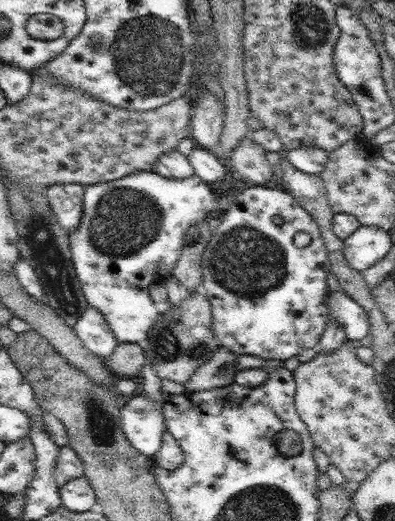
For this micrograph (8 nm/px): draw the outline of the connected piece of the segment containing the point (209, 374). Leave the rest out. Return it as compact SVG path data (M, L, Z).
M220 345L213 356L190 376L190 381L183 385L185 392L210 391L233 383L237 363L238 356L234 351Z

